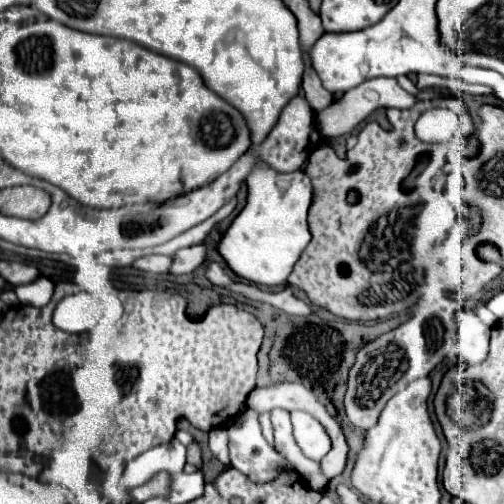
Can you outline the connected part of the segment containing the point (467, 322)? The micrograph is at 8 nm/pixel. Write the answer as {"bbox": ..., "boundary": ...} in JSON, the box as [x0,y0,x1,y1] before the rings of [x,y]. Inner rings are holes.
{"bbox":[455,309,491,365],"boundary":[[[461,309],[457,313],[457,345],[455,353],[467,363],[477,365],[489,353],[491,327],[487,327],[471,309]]]}

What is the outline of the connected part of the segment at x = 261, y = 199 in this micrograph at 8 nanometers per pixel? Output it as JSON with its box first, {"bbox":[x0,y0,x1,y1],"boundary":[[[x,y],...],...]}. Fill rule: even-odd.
{"bbox":[219,163,313,285],"boundary":[[[259,163],[247,177],[247,187],[247,205],[223,235],[219,253],[235,275],[257,285],[283,285],[311,241],[307,211],[313,199],[313,183],[303,170],[277,173]]]}

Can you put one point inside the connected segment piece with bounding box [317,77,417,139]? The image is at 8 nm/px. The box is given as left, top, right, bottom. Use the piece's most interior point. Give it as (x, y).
(346, 112)

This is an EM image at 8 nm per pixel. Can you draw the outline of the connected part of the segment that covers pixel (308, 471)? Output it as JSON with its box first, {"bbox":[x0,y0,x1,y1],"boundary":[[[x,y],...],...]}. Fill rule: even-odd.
{"bbox":[271,409,329,491],"boundary":[[[275,409],[271,413],[271,421],[273,421],[274,448],[277,453],[281,453],[301,475],[311,477],[309,485],[317,491],[323,491],[325,485],[329,483],[329,477],[323,477],[323,471],[319,467],[317,461],[307,459],[299,445],[295,443],[293,437],[293,427],[291,427],[291,419],[289,413],[283,409]]]}

